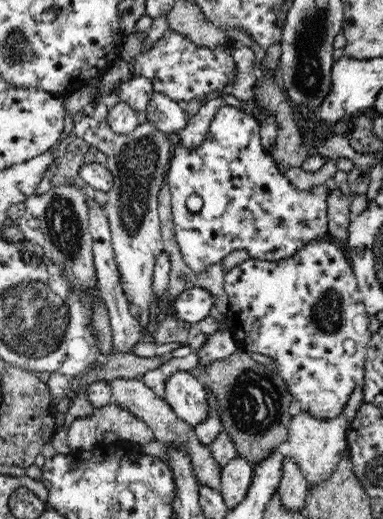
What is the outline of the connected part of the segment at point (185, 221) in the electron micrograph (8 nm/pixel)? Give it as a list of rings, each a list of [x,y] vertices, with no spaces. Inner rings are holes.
[[[235,106],[218,108],[198,149],[189,151],[175,139],[174,155],[170,158],[165,184],[172,196],[175,237],[182,258],[195,273],[221,263],[230,253],[240,249],[249,251],[253,259],[274,262],[293,256],[313,240],[328,238],[327,194],[332,189],[332,183],[310,191],[295,189],[286,175],[275,167],[270,153],[263,151],[259,121]],[[191,194],[203,200],[197,212],[189,211],[185,204]]]

